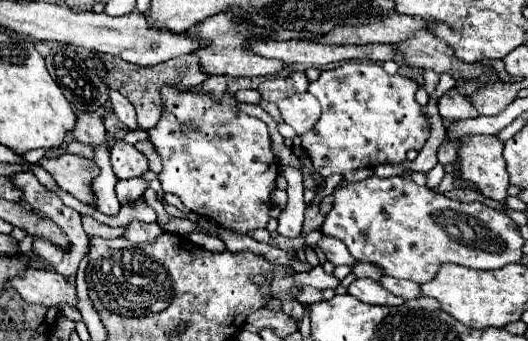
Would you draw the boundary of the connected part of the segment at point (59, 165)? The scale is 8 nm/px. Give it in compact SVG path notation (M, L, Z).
M60 155L52 159L42 157L38 163L64 191L68 191L82 203L94 203L96 197L90 189L90 181L100 173L100 167L94 161L80 155Z

